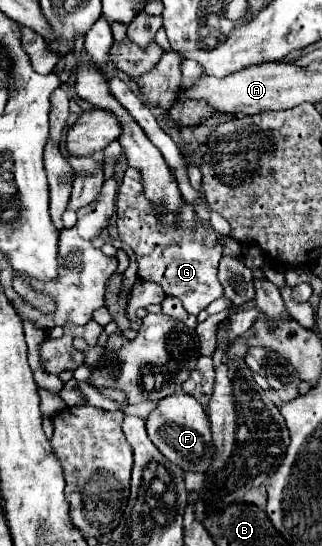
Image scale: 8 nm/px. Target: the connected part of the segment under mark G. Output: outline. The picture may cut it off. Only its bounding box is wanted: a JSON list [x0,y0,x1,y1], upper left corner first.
[116,167,224,315]

